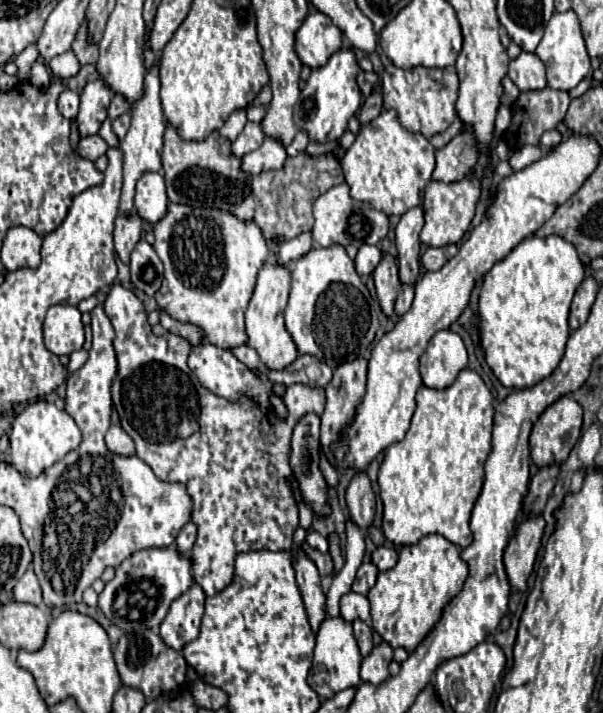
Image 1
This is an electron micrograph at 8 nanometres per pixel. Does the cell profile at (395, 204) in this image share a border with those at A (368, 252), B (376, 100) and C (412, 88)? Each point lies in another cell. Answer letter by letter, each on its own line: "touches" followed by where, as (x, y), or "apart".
A: apart
B: touches (373, 118)
C: touches (403, 126)

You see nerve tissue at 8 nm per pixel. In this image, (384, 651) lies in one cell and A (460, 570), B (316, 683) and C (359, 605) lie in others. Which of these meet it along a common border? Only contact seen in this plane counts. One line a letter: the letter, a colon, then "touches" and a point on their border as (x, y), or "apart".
A: touches (388, 644)
B: touches (359, 670)
C: apart

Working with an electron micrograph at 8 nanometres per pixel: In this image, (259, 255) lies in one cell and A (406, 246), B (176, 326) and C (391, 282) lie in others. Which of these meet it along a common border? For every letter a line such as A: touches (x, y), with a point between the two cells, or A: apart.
A: apart
B: touches (185, 321)
C: apart

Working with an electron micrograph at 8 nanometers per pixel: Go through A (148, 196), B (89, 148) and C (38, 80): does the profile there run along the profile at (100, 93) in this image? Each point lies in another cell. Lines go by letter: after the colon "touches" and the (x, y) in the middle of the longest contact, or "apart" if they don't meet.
A: apart
B: touches (89, 135)
C: apart

